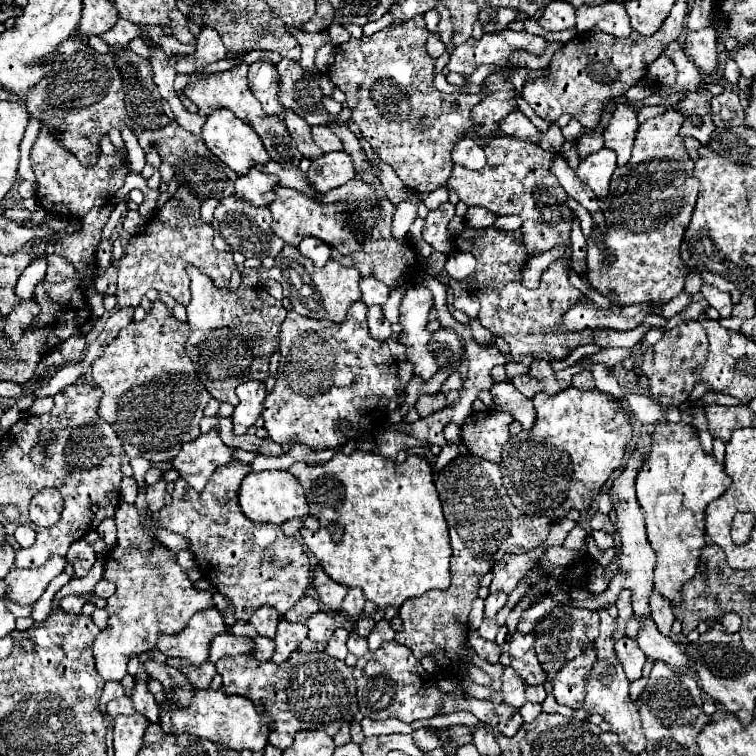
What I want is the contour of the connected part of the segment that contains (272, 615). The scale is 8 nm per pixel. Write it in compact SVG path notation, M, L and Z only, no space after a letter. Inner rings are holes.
M259 607L253 617L249 619L249 623L257 629L259 635L273 639L275 631L277 631L277 623L279 623L279 613L273 607Z

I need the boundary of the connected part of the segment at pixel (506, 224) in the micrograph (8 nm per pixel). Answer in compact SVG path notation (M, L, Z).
M499 217L497 221L495 221L495 227L497 229L505 229L505 231L517 231L519 227L521 227L521 219L519 217Z

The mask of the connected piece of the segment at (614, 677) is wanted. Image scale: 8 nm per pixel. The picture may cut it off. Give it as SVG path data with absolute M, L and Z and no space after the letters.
M605 609L599 611L599 617L601 617L601 633L597 639L597 663L591 669L591 675L587 679L589 681L587 683L587 699L583 703L583 709L587 709L589 713L603 715L603 719L611 725L611 731L619 735L619 741L623 743L623 747L631 753L641 753L645 749L645 735L641 729L639 707L629 695L629 681L627 681L627 677L621 669L621 663L617 661L617 655L613 651L615 621Z

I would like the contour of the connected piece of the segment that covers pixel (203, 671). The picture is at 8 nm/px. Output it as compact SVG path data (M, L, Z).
M167 659L167 665L185 673L195 689L209 689L209 685L213 681L213 675L215 675L215 665L213 663L203 663L199 667L193 667L185 659Z

